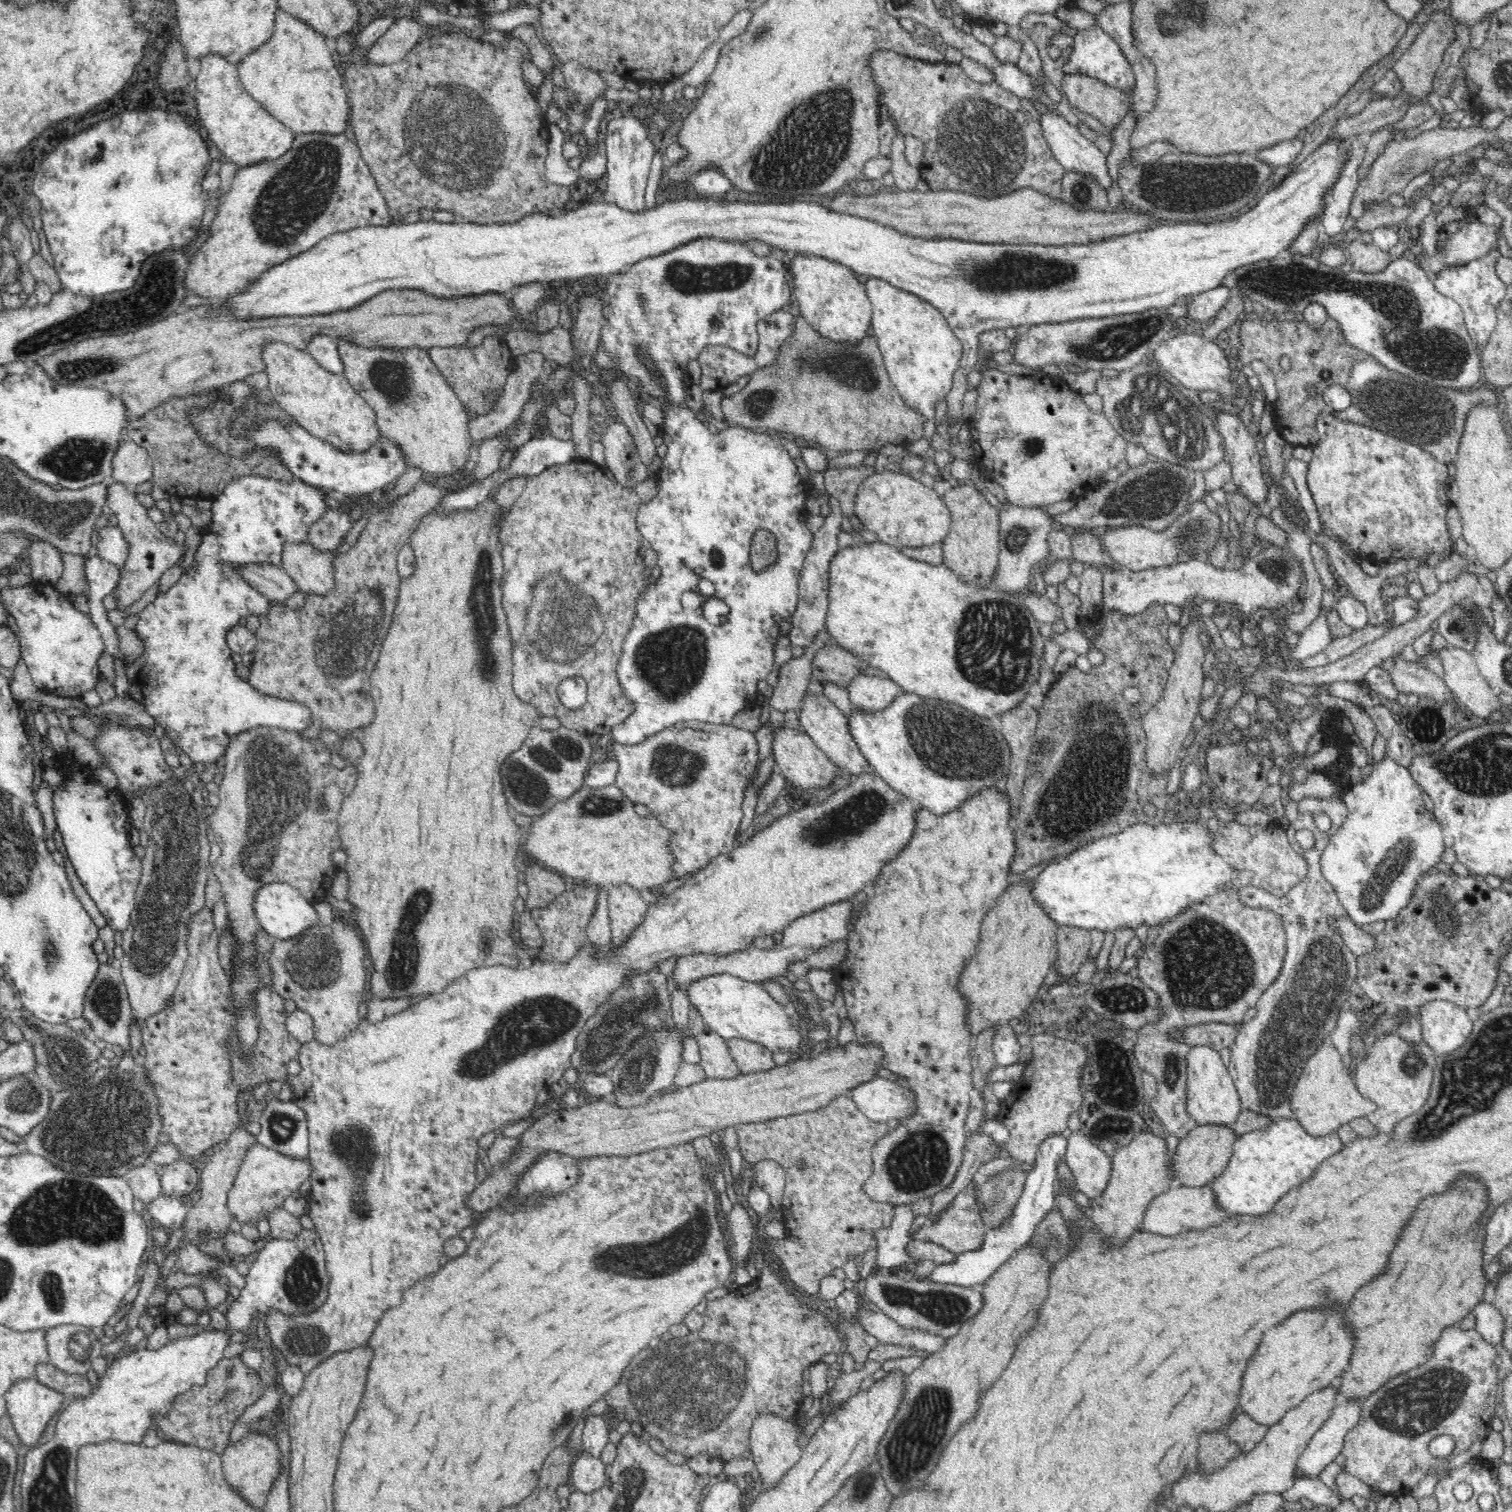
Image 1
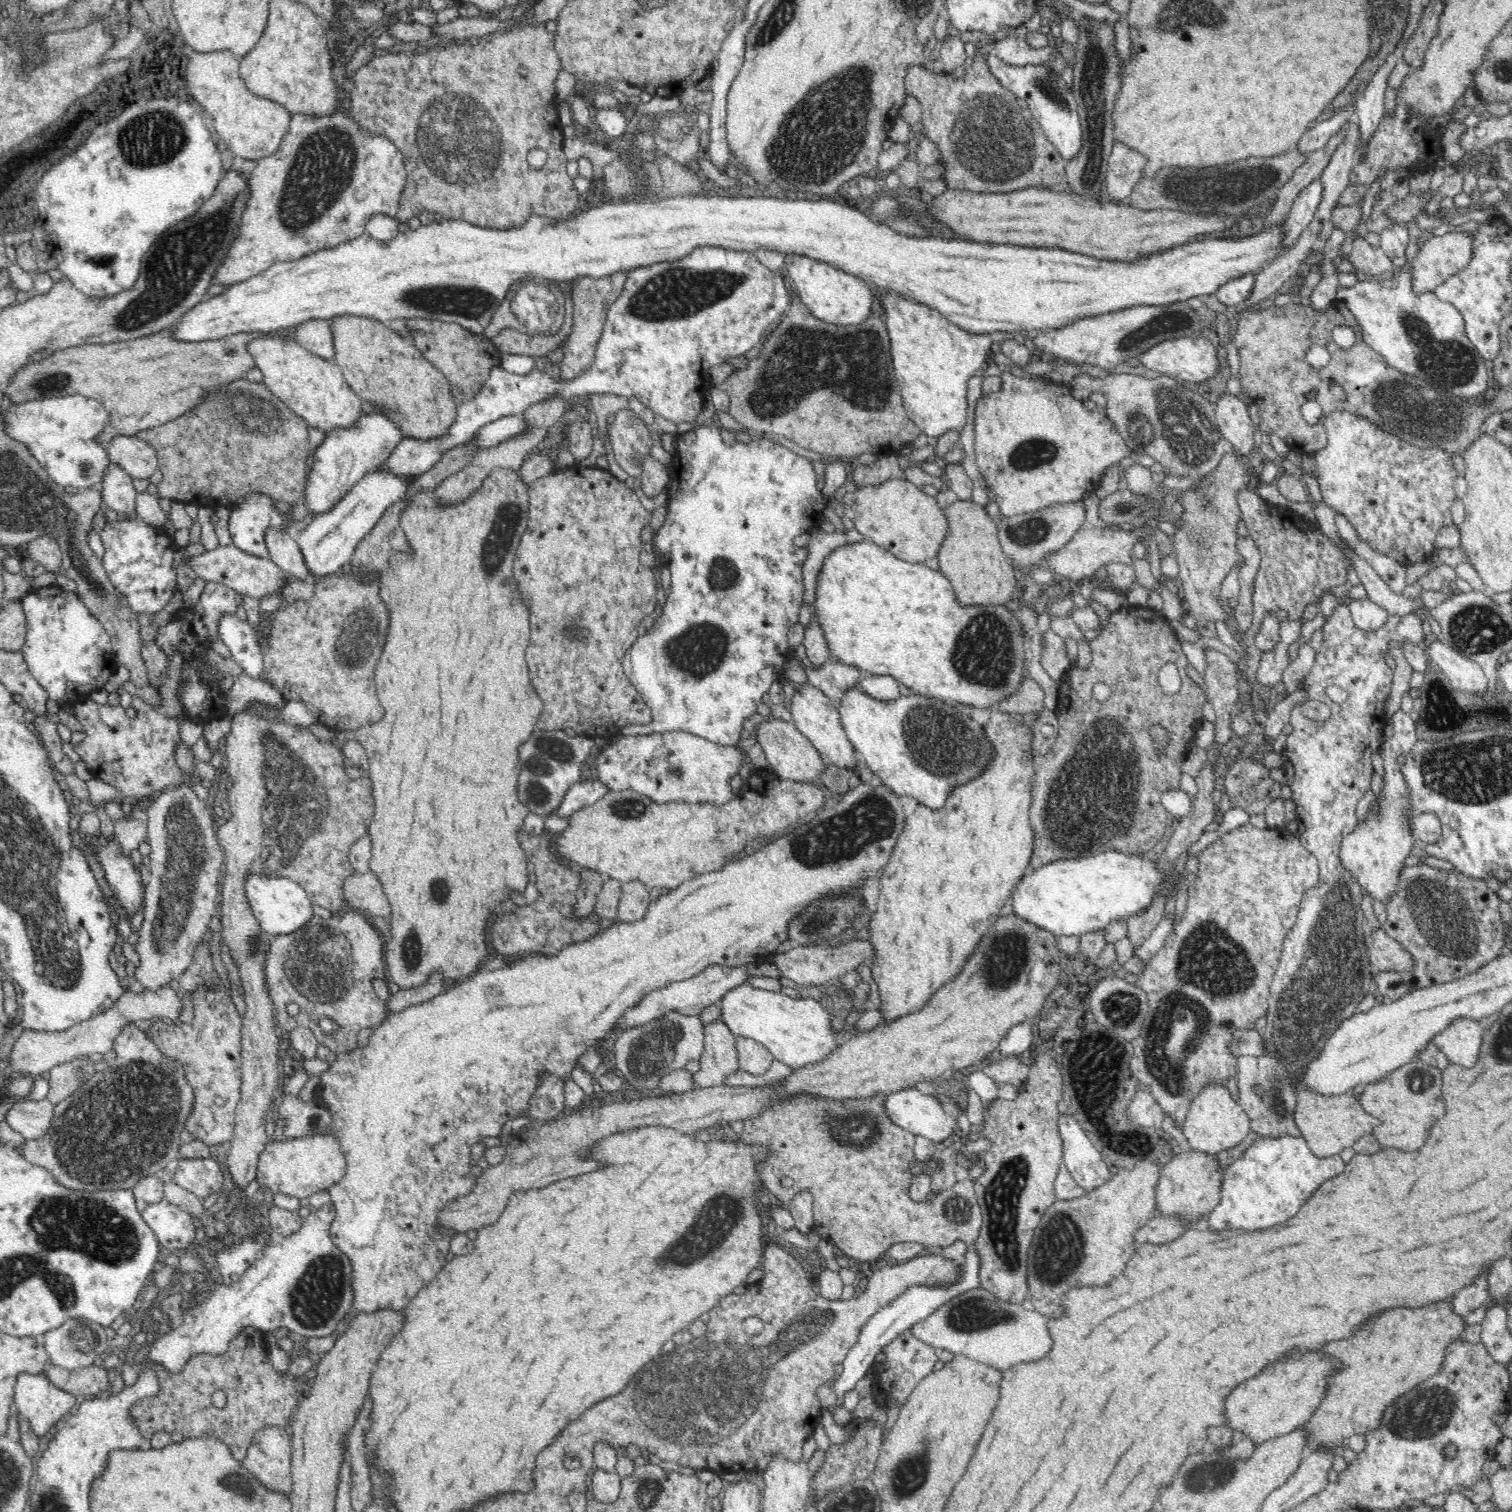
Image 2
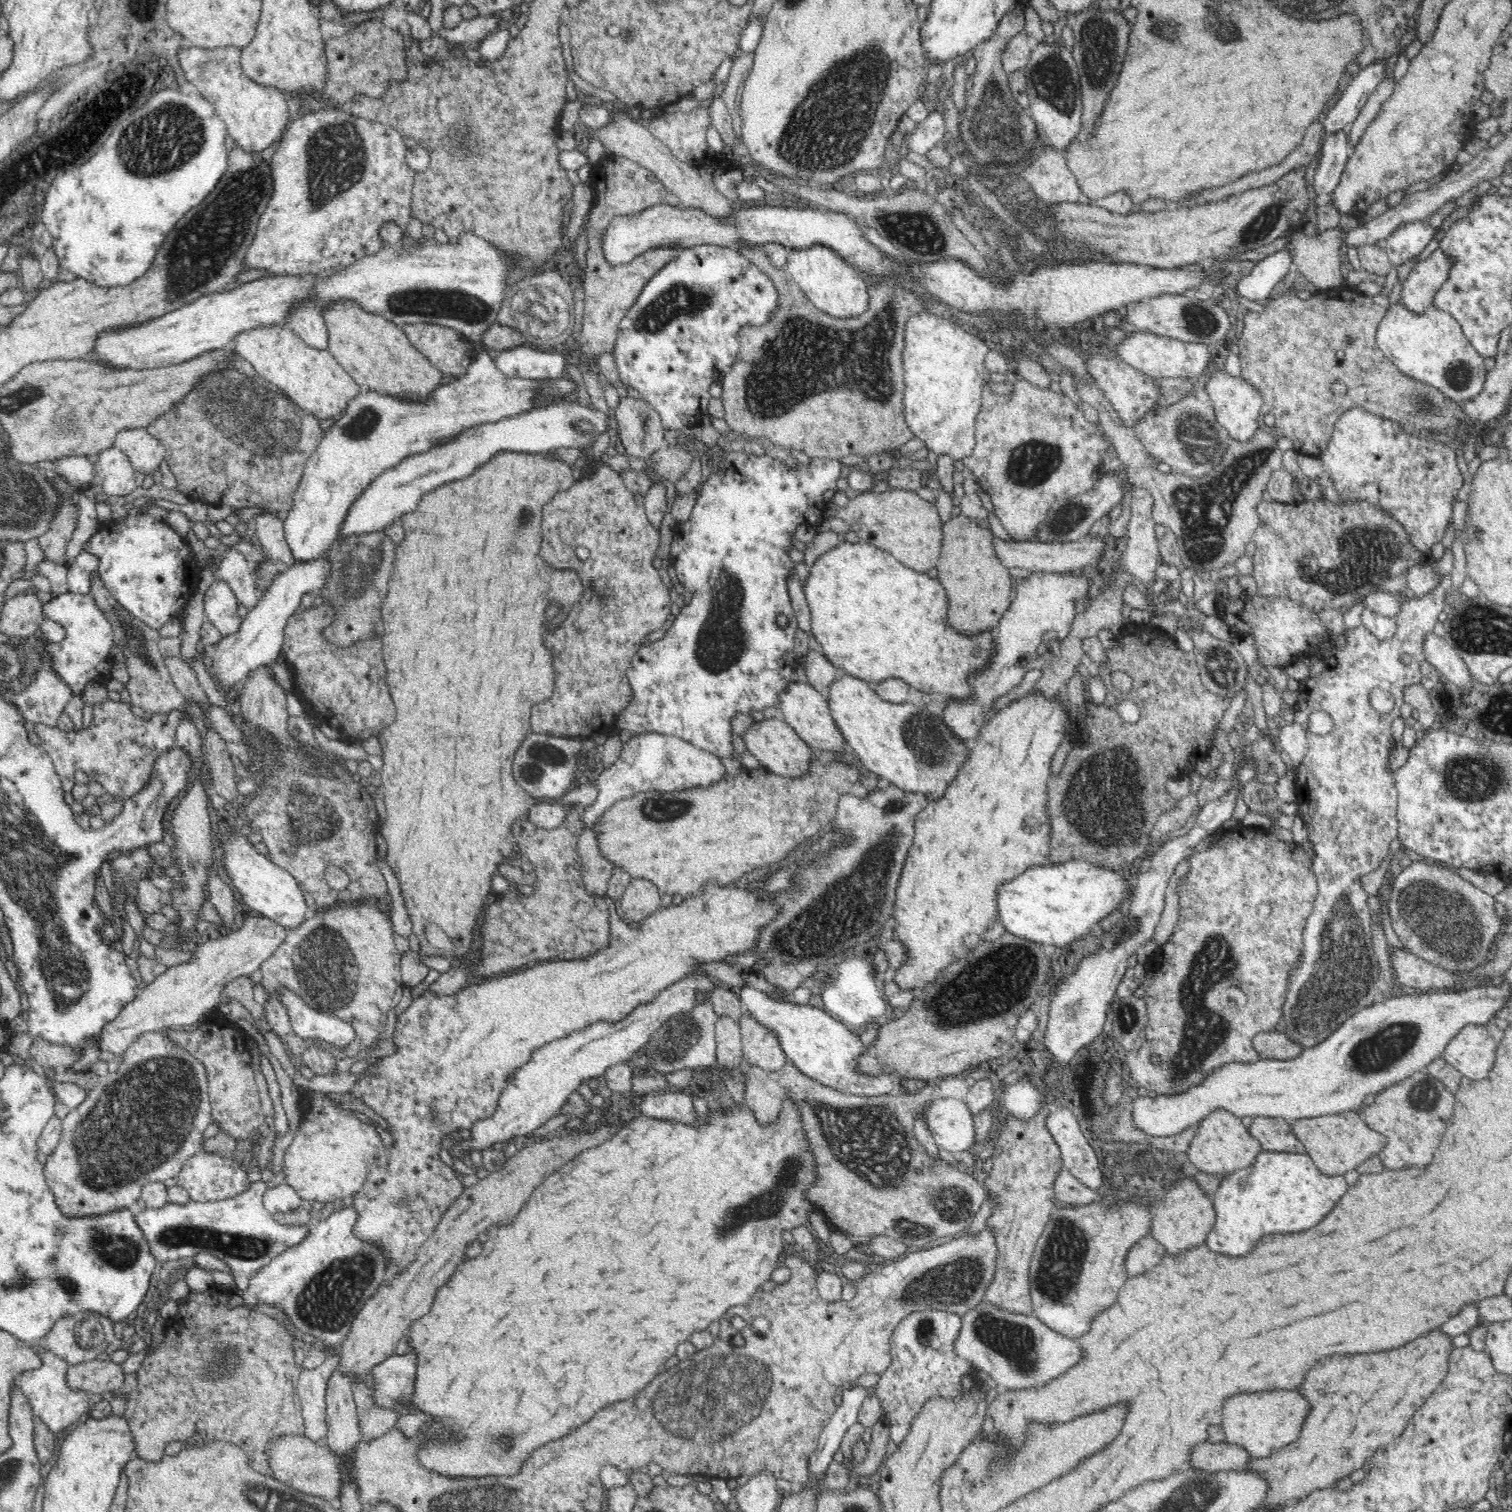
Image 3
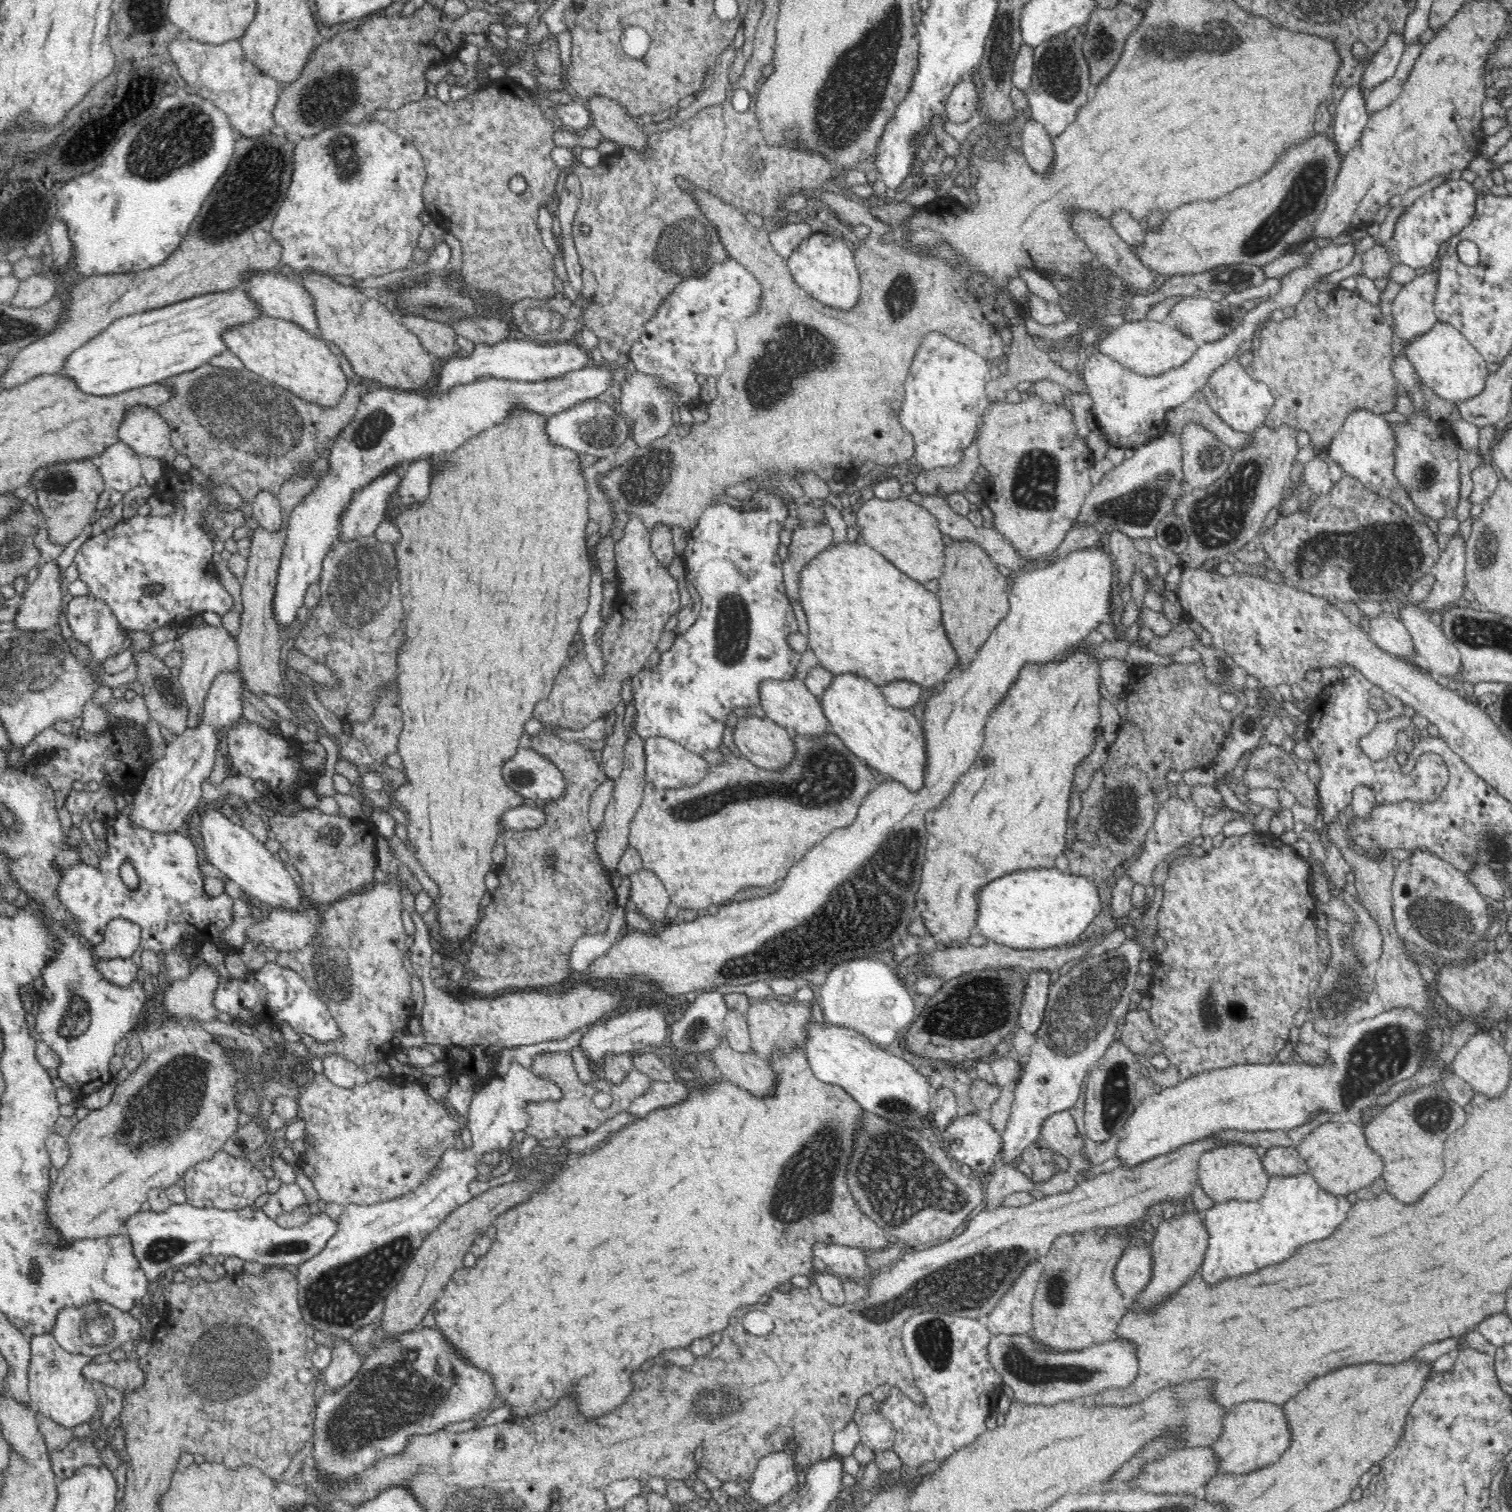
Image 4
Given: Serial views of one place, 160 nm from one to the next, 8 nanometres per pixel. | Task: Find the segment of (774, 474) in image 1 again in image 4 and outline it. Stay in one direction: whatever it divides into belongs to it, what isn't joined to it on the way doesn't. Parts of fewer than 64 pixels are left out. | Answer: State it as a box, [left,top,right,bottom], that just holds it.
[631,485,802,755]

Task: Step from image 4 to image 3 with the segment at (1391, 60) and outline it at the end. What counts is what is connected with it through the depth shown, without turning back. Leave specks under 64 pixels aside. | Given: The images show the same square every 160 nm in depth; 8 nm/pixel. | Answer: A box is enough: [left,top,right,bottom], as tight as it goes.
[1323,59,1386,133]

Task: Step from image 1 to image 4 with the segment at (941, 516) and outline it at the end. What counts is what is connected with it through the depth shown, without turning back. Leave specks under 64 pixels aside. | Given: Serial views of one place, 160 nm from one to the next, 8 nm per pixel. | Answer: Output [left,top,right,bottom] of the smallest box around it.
[856,496,945,583]

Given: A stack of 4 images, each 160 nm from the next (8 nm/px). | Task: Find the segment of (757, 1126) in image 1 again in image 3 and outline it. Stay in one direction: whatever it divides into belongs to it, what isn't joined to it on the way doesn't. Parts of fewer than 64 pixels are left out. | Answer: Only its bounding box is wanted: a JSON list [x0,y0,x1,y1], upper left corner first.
[743,1064,987,1253]

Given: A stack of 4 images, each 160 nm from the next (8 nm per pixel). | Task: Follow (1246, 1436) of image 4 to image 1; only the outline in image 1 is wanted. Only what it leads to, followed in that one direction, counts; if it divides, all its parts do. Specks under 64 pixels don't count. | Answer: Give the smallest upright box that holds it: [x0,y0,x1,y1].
[1238,1312,1352,1426]

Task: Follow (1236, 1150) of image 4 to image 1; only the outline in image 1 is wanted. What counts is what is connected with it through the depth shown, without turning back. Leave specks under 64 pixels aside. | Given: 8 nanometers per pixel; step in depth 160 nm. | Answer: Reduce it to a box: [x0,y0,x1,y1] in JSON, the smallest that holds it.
[1184,1045,1241,1127]

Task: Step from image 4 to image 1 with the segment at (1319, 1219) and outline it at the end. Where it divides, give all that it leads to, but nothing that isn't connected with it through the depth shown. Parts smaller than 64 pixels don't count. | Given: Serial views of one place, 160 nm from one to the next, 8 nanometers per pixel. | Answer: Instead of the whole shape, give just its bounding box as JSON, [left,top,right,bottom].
[1211,1117,1343,1217]

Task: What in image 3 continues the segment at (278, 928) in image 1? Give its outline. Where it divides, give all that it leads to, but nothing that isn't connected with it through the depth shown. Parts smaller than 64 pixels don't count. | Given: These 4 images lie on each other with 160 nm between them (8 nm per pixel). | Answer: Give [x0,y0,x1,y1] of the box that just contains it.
[221,828,308,931]

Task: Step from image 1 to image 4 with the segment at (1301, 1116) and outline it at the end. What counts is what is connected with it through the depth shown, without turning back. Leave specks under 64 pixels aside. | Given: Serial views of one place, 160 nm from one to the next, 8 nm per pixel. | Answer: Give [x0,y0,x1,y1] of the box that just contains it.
[1298,1121,1382,1196]

